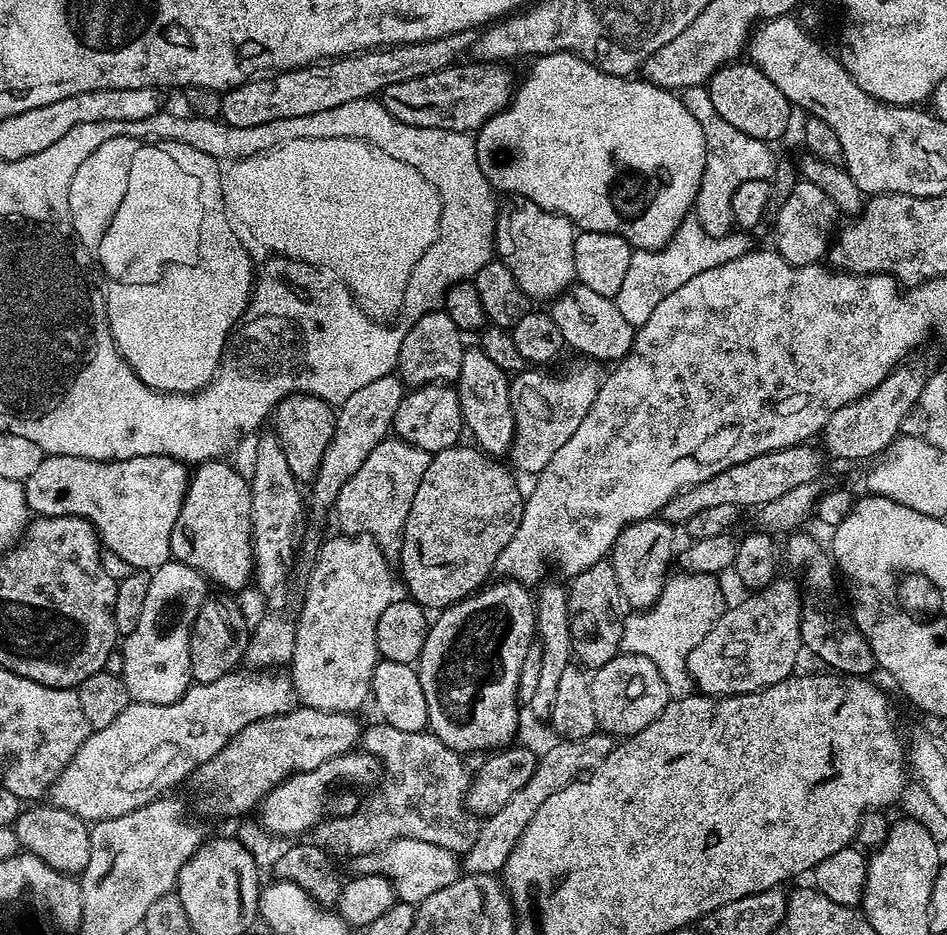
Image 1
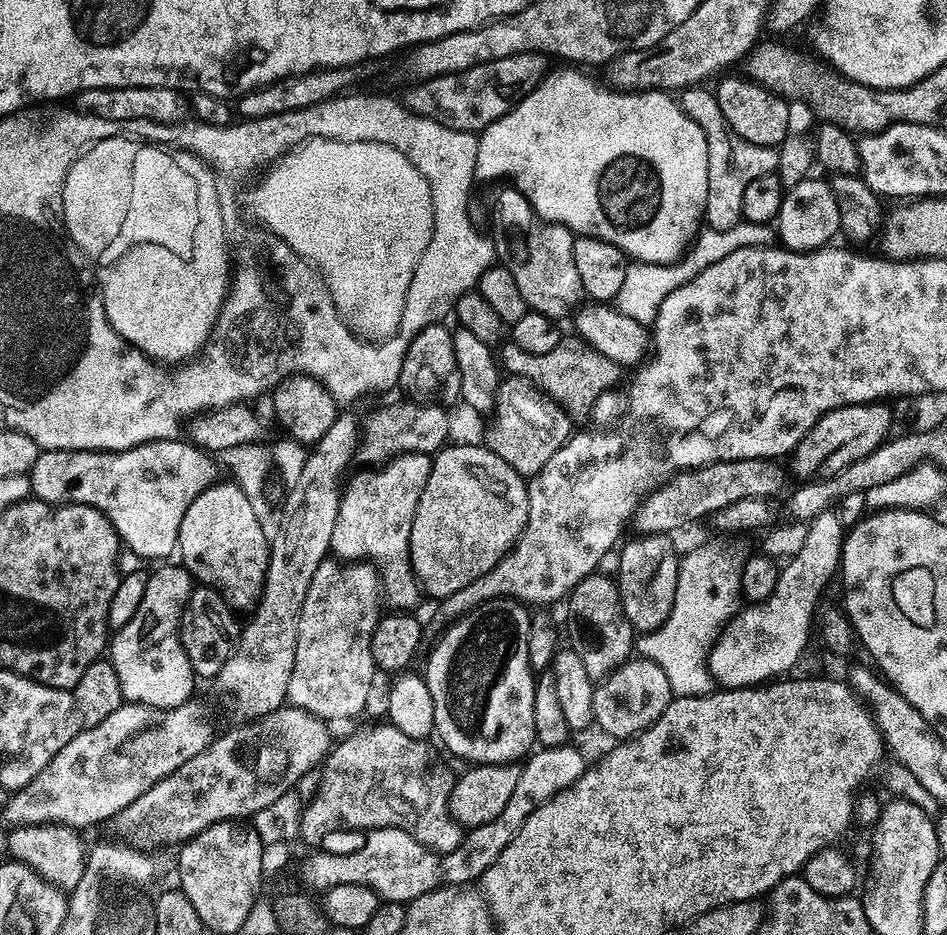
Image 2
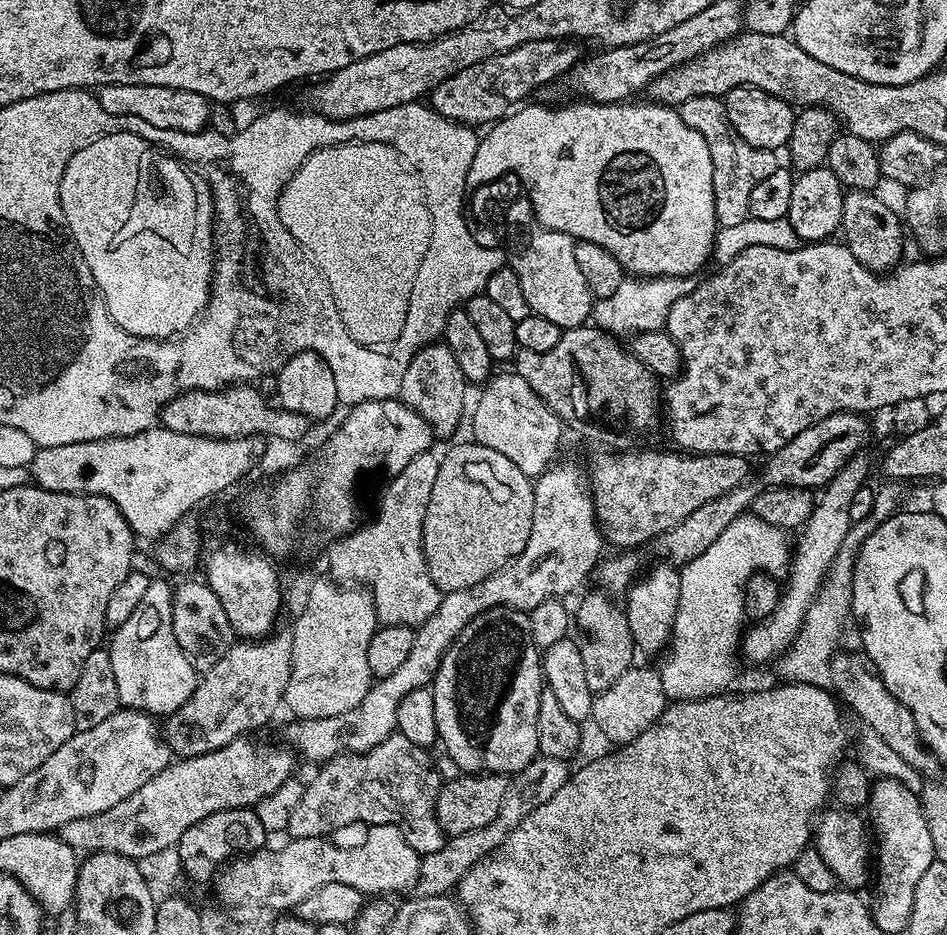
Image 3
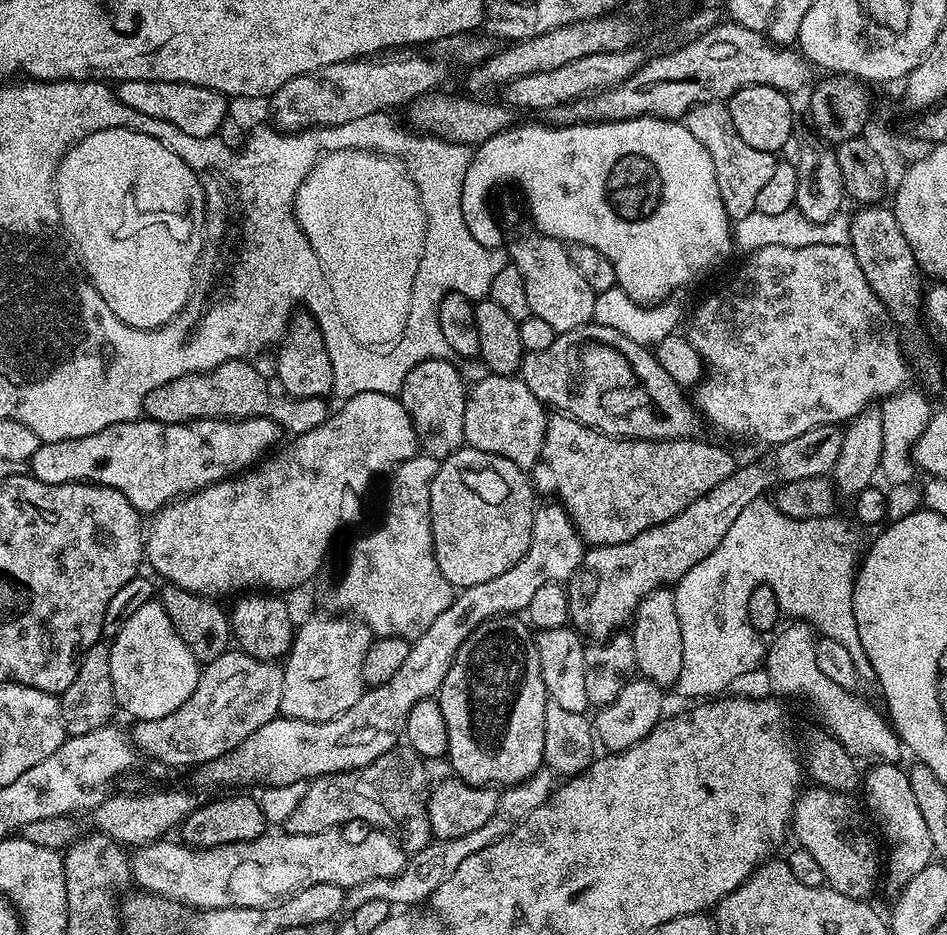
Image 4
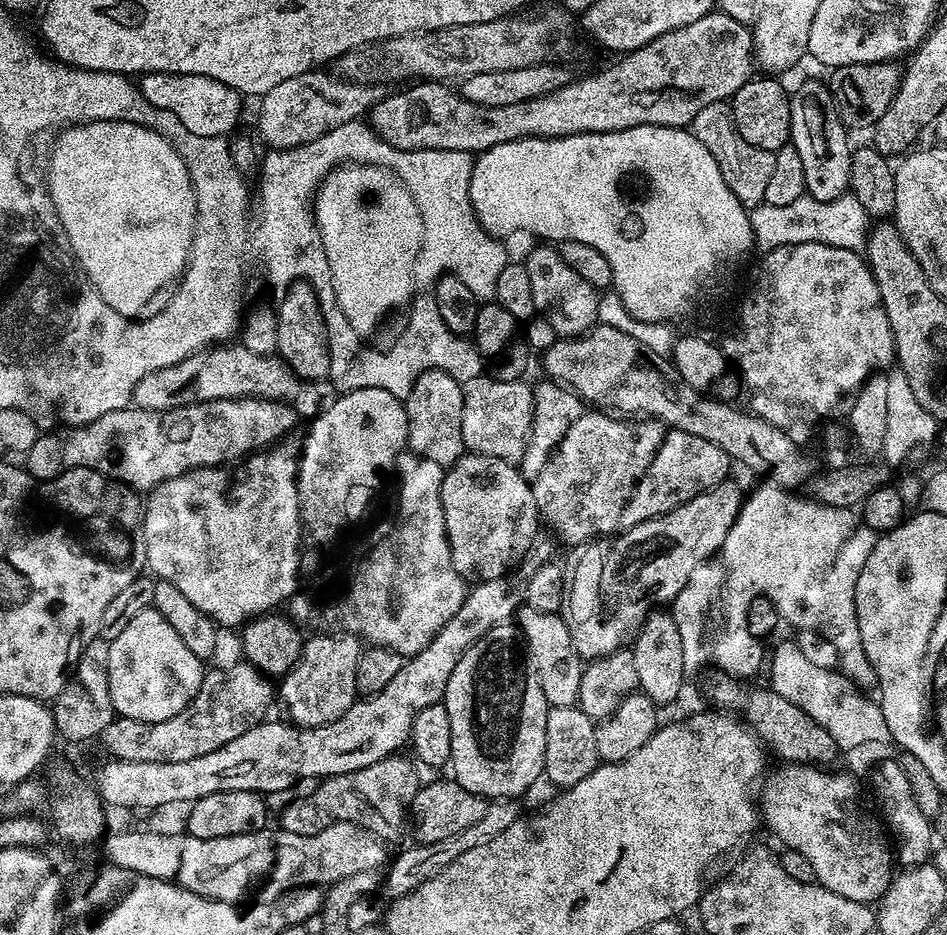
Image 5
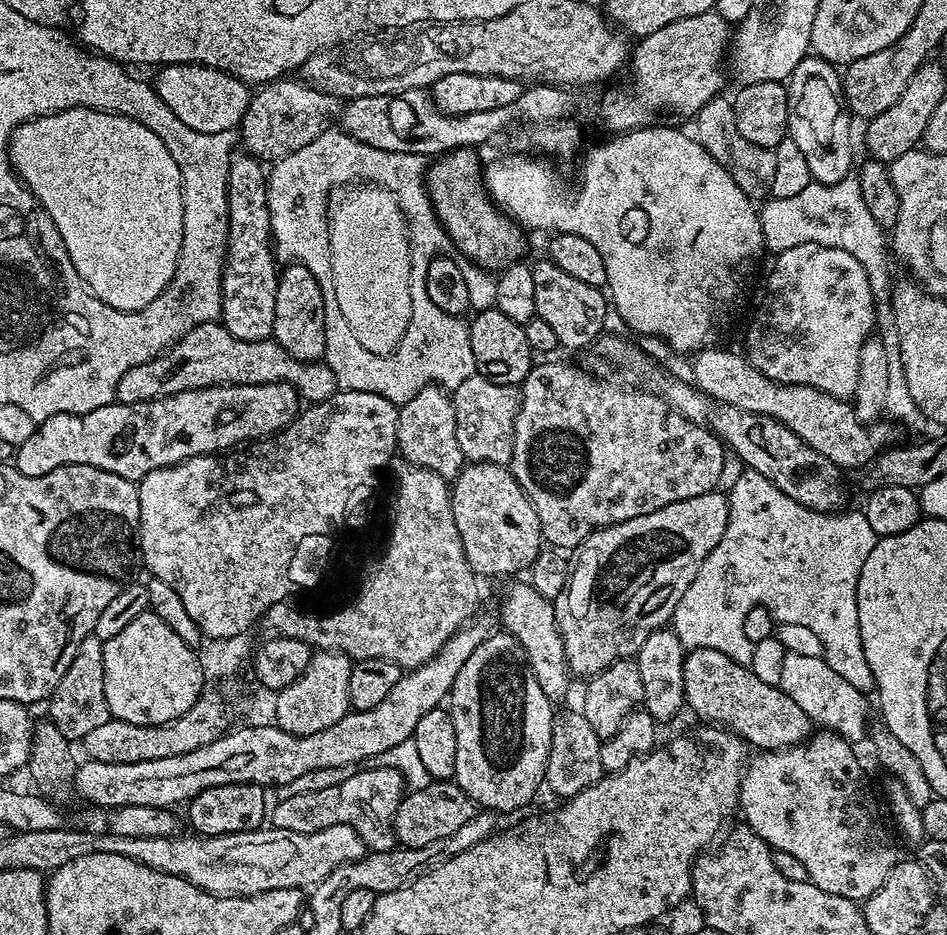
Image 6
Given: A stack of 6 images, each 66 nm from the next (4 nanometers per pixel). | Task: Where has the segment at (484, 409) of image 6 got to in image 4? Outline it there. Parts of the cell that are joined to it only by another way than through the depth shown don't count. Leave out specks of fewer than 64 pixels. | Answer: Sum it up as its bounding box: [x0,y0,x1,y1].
[464,374,549,470]

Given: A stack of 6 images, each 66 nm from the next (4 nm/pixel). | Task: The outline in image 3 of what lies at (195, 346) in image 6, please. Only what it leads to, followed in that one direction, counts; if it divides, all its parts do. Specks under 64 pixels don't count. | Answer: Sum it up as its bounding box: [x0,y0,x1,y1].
[158,386,310,441]

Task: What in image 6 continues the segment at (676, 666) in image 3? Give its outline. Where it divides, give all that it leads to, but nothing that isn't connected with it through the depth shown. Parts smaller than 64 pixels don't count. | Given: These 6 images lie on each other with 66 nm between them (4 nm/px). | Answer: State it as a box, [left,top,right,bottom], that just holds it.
[670,470,878,693]

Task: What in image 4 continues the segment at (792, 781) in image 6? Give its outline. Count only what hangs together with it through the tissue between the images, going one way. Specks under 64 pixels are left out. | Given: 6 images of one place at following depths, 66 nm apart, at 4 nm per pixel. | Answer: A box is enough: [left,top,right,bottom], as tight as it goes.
[790,786,882,901]

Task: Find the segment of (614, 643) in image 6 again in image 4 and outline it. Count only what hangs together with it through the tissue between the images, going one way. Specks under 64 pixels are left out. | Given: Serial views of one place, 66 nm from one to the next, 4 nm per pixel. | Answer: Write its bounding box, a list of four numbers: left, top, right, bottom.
[568,425,843,642]

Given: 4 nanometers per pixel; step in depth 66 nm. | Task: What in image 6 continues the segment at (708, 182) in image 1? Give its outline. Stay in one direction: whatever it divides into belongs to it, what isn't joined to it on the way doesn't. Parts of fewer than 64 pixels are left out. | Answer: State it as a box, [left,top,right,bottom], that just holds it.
[694,94,775,194]

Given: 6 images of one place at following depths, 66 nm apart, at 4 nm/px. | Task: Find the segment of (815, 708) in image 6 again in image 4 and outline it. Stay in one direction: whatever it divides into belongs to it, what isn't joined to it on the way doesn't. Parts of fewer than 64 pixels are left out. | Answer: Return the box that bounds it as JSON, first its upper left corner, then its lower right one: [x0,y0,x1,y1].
[762,622,904,763]

